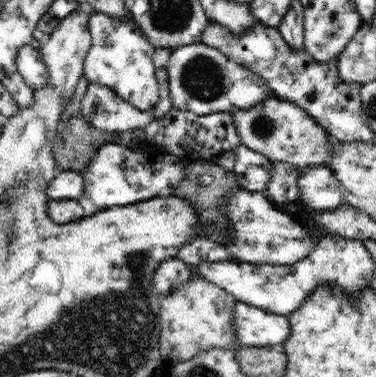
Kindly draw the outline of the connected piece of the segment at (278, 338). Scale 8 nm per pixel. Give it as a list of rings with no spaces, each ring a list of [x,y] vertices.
[[[237,302],[234,307],[234,330],[237,346],[283,345],[291,335],[289,317],[264,312]]]

